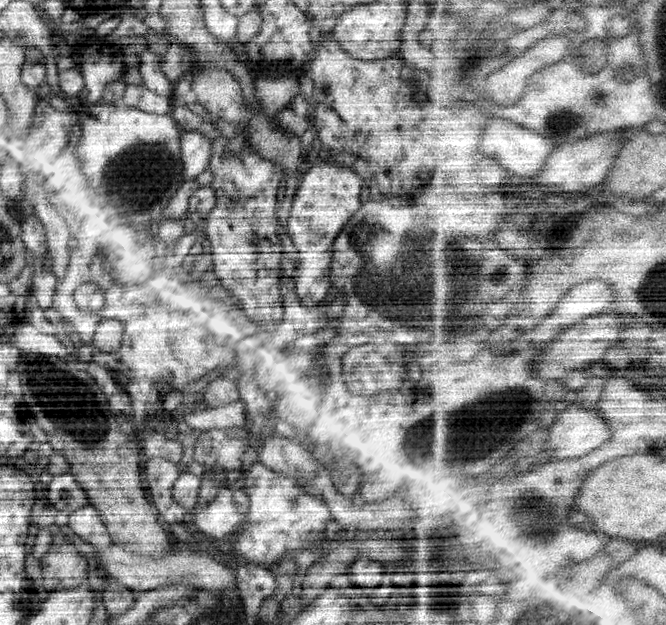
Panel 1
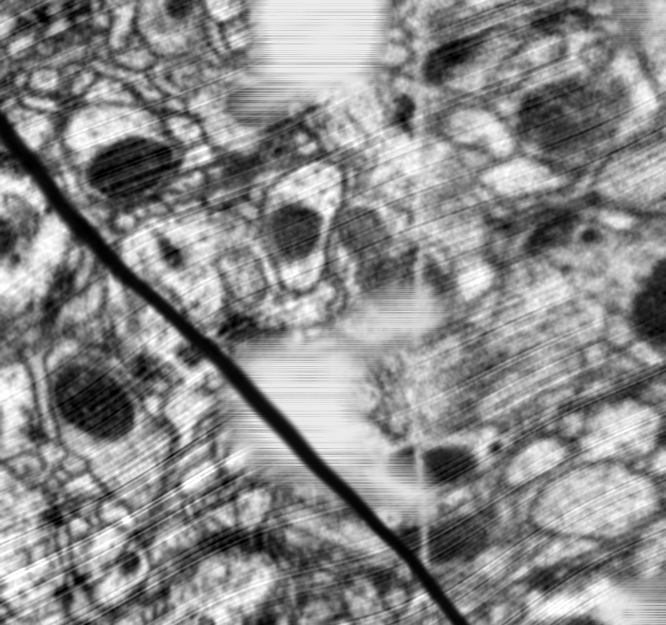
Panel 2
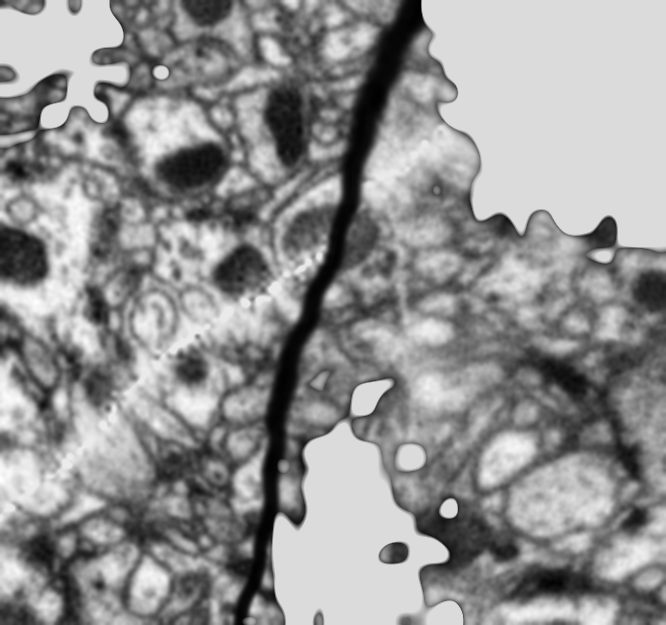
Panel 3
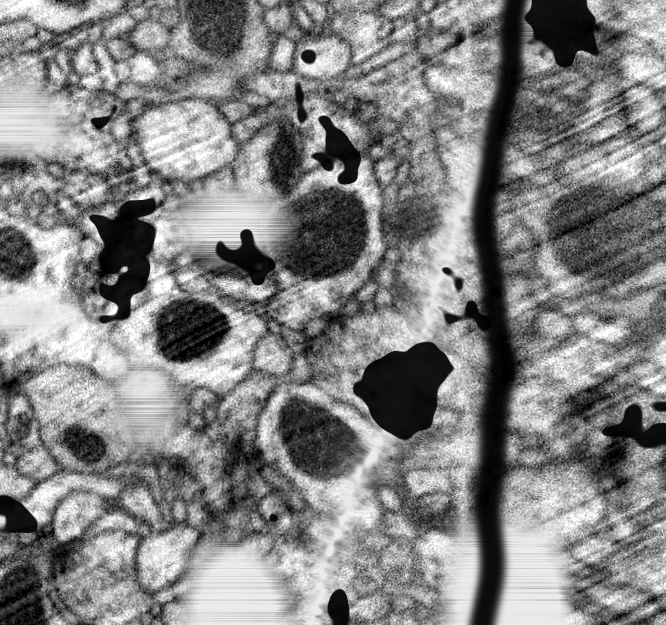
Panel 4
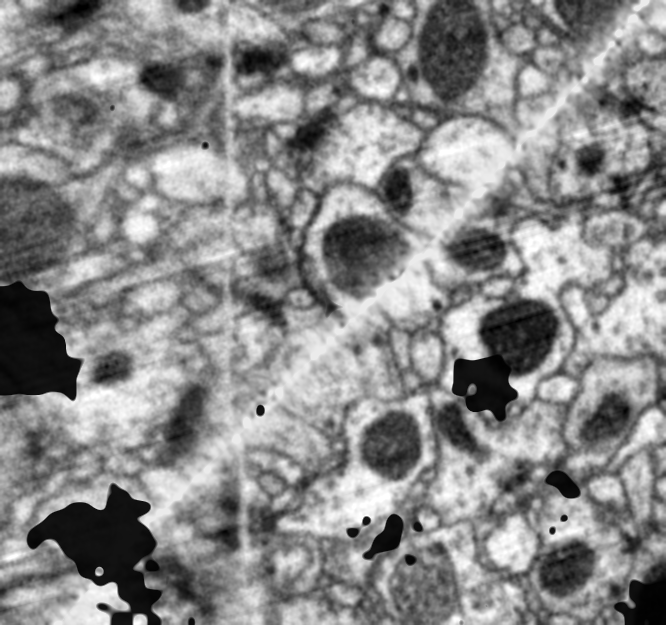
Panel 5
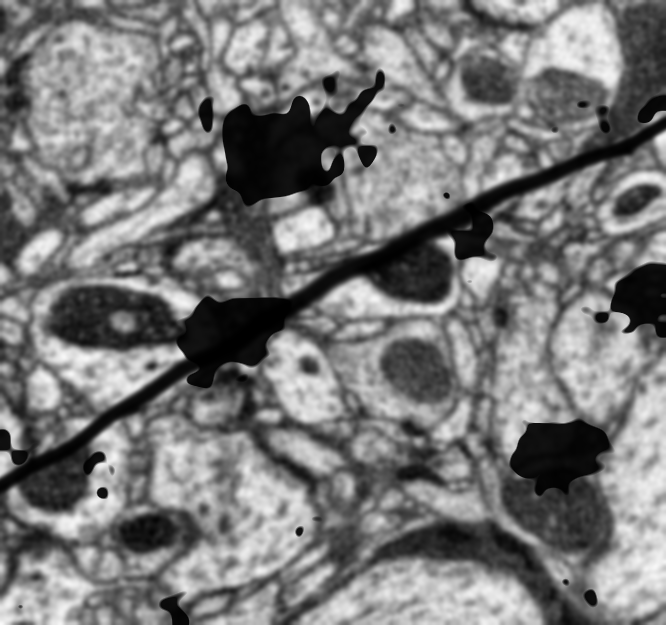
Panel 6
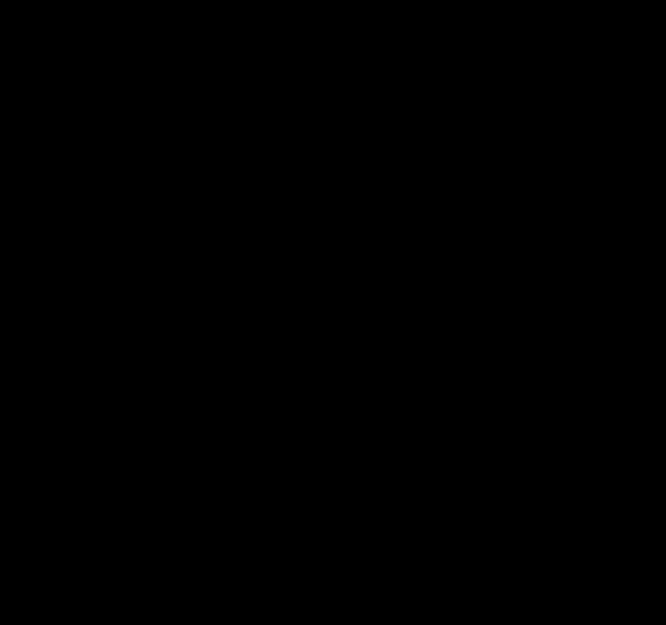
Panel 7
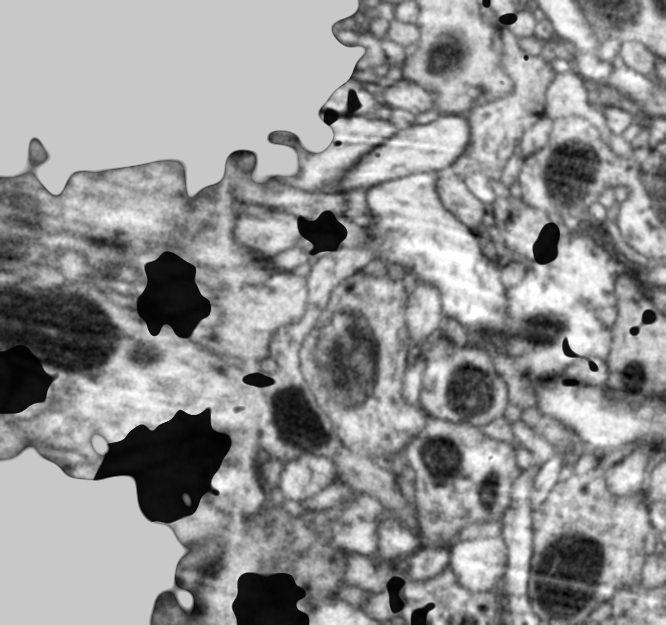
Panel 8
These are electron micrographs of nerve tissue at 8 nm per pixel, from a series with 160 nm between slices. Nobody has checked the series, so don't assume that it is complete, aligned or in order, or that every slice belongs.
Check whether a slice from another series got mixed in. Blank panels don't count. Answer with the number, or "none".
6

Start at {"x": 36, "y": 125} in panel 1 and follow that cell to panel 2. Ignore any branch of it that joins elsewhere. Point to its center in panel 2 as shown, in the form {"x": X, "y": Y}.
{"x": 28, "y": 129}

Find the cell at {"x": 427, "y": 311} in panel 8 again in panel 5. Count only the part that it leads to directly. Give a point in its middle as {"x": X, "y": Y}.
{"x": 428, "y": 358}

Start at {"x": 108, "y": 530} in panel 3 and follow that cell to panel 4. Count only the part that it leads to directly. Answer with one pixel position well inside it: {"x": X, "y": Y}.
{"x": 71, "y": 516}

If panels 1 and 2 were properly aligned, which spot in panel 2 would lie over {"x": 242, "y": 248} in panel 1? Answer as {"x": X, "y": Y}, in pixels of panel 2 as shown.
{"x": 227, "y": 232}

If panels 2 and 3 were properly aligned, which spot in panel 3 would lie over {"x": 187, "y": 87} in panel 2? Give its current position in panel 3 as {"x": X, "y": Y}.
{"x": 215, "y": 75}

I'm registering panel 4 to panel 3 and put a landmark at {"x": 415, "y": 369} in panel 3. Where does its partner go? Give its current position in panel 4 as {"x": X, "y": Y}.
{"x": 472, "y": 409}

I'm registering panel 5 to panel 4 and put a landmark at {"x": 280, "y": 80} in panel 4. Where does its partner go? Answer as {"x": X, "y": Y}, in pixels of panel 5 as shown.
{"x": 401, "y": 92}

